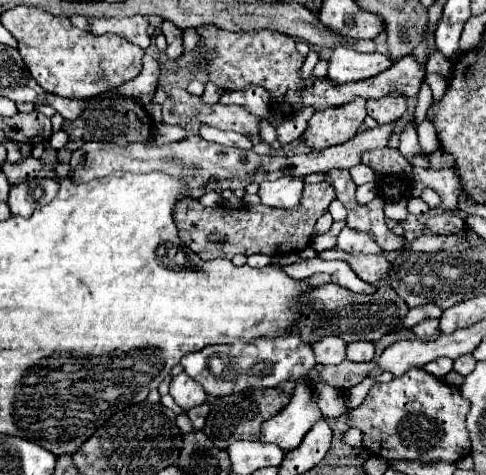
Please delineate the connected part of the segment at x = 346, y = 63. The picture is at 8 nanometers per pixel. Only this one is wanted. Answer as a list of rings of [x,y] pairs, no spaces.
[[[339,46],[335,48],[331,60],[329,60],[329,78],[335,84],[345,82],[359,82],[371,76],[377,76],[385,72],[391,66],[391,60],[385,54],[373,52],[373,54],[361,54],[351,48]]]

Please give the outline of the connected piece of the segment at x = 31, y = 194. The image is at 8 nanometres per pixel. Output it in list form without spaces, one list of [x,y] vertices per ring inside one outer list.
[[[33,178],[17,186],[11,186],[7,204],[15,216],[29,218],[37,208],[49,204],[55,198],[57,190],[59,190],[59,184],[55,180]]]

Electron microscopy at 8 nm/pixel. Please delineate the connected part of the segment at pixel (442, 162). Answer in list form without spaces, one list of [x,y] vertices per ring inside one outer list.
[[[435,150],[431,156],[429,156],[429,164],[433,170],[441,170],[441,168],[453,168],[455,162],[453,162],[453,156],[445,150]]]

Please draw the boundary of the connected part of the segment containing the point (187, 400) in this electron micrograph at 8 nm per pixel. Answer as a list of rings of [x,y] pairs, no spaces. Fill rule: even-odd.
[[[185,372],[179,374],[179,376],[173,376],[169,394],[171,394],[173,400],[175,400],[181,408],[185,408],[185,410],[195,408],[195,406],[199,406],[199,404],[203,404],[203,402],[207,400],[207,394],[205,394],[203,386],[197,384],[197,382],[195,382],[191,376],[187,376]]]

